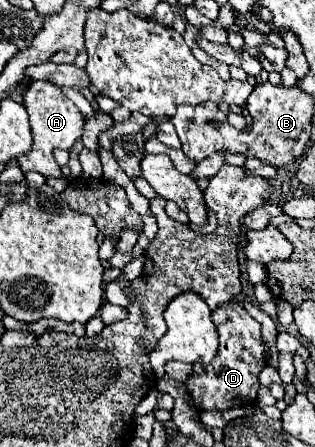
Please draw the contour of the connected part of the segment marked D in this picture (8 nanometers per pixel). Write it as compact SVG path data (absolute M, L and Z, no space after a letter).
M228 301L212 311L212 323L220 335L220 347L216 357L208 363L194 363L194 373L186 381L186 389L192 395L192 401L198 409L232 409L250 405L256 401L258 393L258 375L266 365L264 345L260 323L248 315L242 303Z

